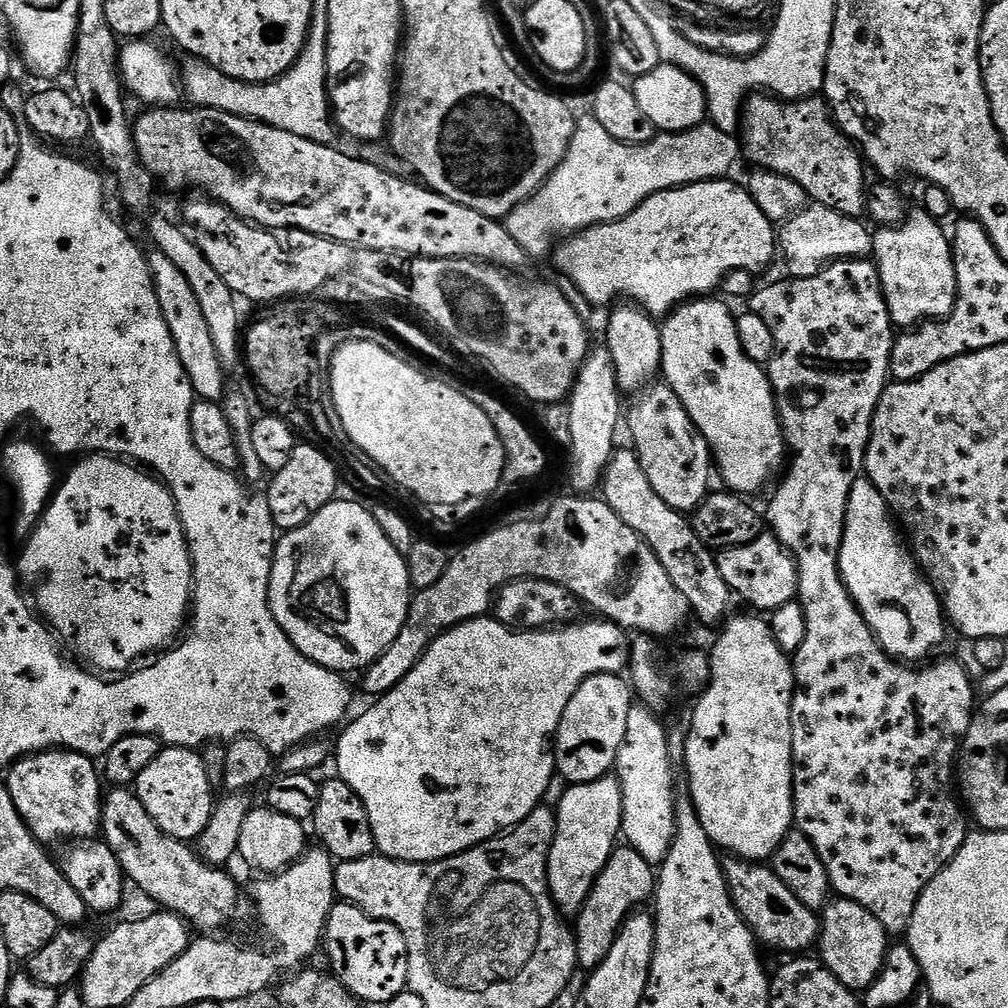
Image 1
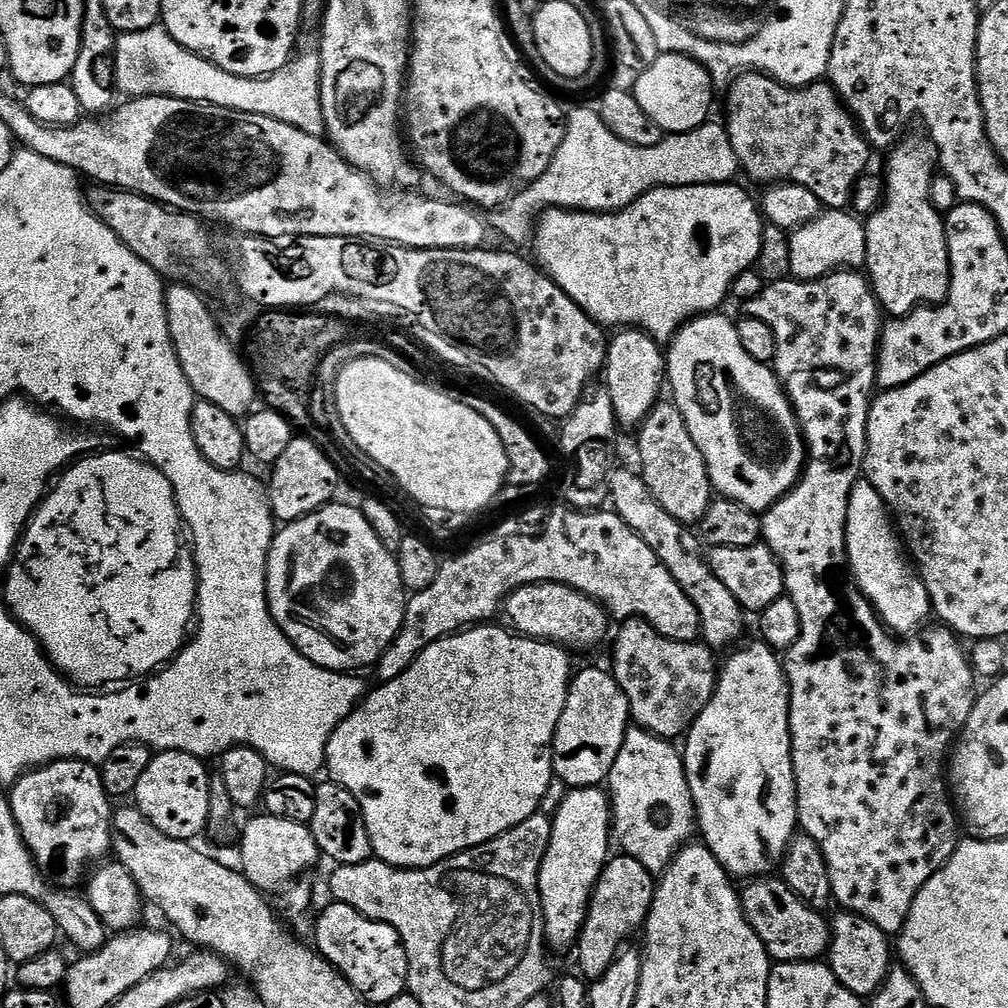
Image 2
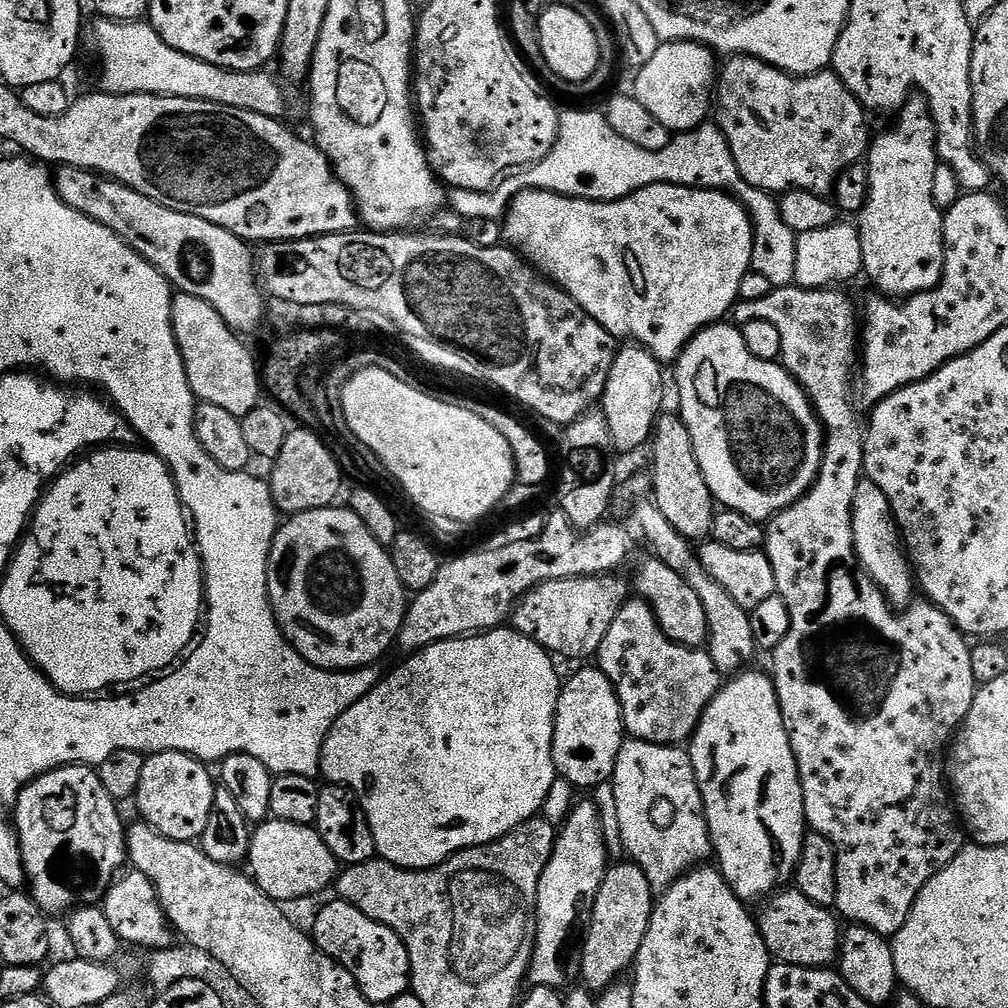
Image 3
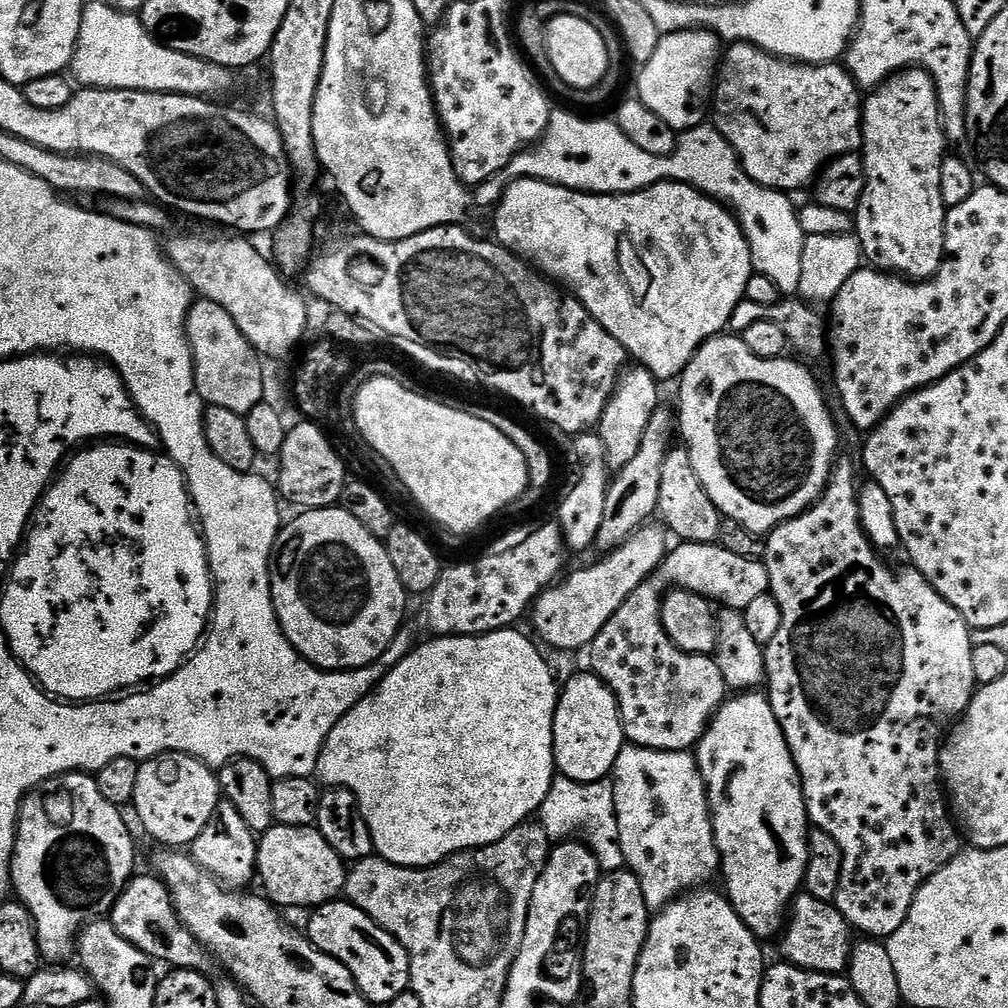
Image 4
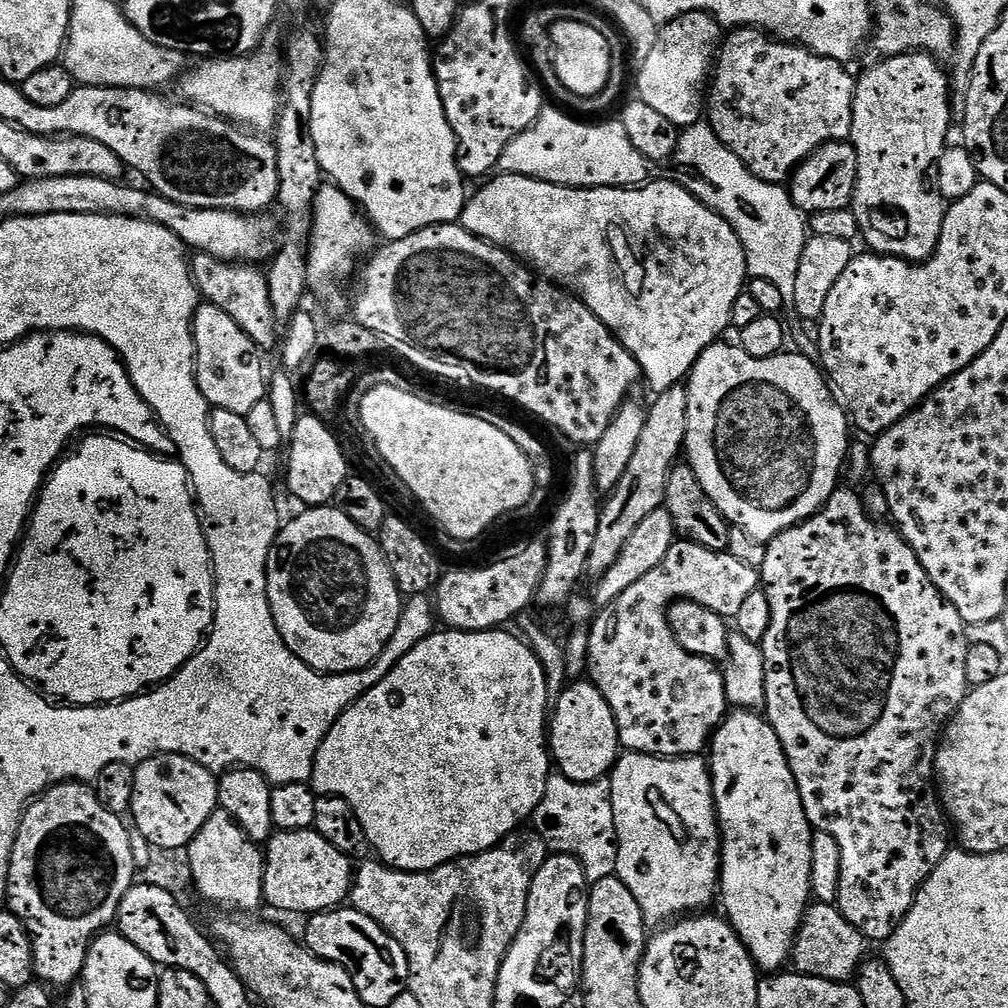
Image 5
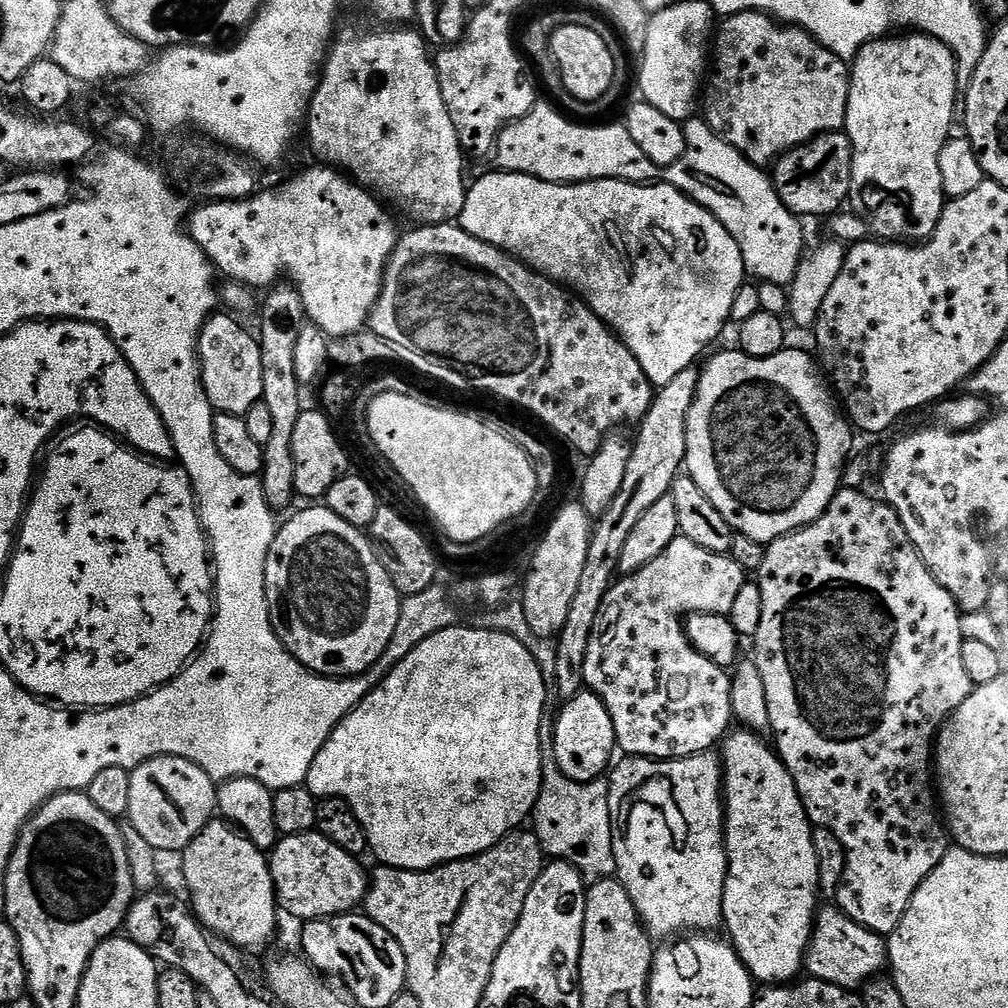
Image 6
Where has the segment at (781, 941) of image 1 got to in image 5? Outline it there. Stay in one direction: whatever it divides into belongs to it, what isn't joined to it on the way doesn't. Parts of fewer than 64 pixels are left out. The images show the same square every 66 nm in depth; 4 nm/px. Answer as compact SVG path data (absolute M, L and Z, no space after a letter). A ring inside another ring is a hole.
M812 902L804 911L804 921L796 932L790 964L803 976L848 982L855 977L857 968L865 959L864 947L866 941L863 934L841 914L836 904Z

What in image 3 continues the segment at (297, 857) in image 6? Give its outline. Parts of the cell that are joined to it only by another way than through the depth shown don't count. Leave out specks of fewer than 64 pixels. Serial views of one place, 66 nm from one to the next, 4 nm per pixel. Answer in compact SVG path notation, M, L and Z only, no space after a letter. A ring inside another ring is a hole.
M267 819L255 825L246 857L247 871L271 900L304 900L333 887L338 875L338 862L315 827L294 822Z

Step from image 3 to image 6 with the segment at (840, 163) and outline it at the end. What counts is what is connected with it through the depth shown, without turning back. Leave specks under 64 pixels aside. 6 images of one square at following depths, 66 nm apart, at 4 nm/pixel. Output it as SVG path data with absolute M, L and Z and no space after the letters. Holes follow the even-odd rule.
M739 12L733 16L721 19L714 32L714 55L710 60L710 75L702 92L702 117L707 127L714 130L734 150L741 152L752 164L767 169L775 165L777 160L788 152L811 142L816 136L824 133L839 133L844 126L846 106L848 105L848 82L850 68L845 61L837 58L826 46L818 43L815 36L805 32L803 28L781 24L763 12Z

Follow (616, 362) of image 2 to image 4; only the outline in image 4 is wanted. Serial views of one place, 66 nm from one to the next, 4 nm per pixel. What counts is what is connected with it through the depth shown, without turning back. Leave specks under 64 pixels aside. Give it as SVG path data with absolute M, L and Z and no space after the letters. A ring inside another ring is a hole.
M639 366L629 367L621 375L620 383L616 385L616 390L612 393L598 425L602 446L606 446L606 462L609 469L619 470L626 467L634 459L634 454L638 454L638 446L642 446L646 426L662 404L659 387L661 388L661 385L656 377Z

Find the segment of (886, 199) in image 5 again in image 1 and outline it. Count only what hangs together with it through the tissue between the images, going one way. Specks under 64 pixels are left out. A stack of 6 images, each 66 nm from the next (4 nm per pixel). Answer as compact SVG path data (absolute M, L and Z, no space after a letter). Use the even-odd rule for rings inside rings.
M912 210L903 223L881 227L873 235L870 256L880 275L888 313L897 329L912 330L925 322L942 320L954 310L956 271L952 245L949 233L940 228L943 227L928 212Z

